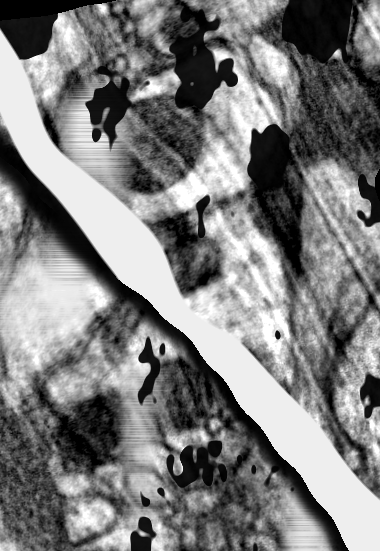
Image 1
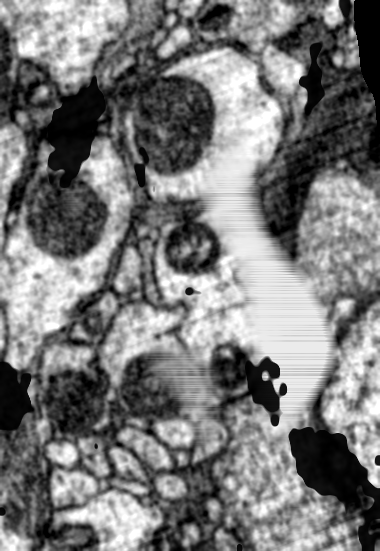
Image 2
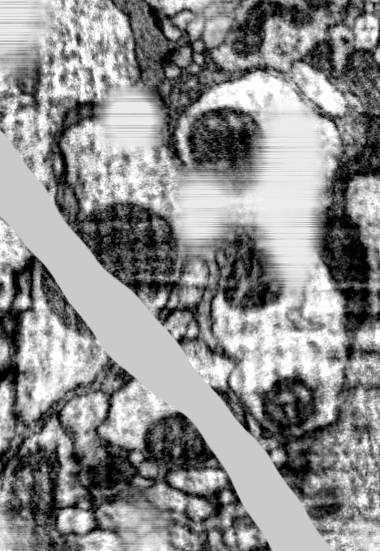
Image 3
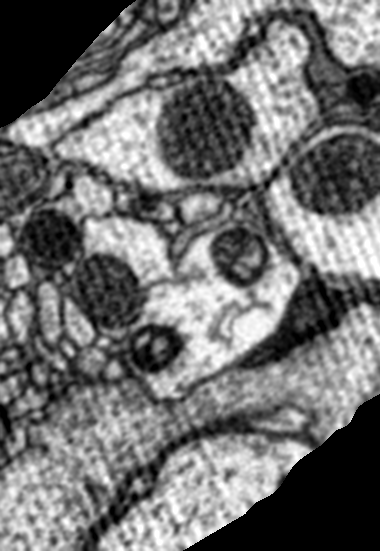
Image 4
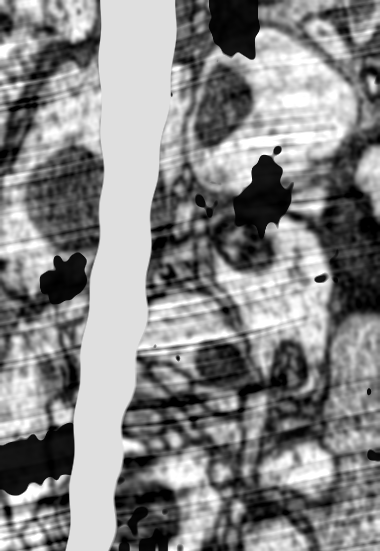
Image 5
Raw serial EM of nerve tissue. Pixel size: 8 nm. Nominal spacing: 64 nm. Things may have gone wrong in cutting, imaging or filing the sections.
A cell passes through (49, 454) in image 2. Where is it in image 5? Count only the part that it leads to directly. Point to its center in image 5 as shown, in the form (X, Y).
(63, 415)

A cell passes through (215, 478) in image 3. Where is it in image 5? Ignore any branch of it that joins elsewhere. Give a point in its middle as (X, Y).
(224, 400)

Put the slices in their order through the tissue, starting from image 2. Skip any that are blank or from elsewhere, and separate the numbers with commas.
2, 1, 4, 3, 5

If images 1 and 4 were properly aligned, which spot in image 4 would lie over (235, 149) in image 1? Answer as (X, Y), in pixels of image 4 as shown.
(350, 242)

